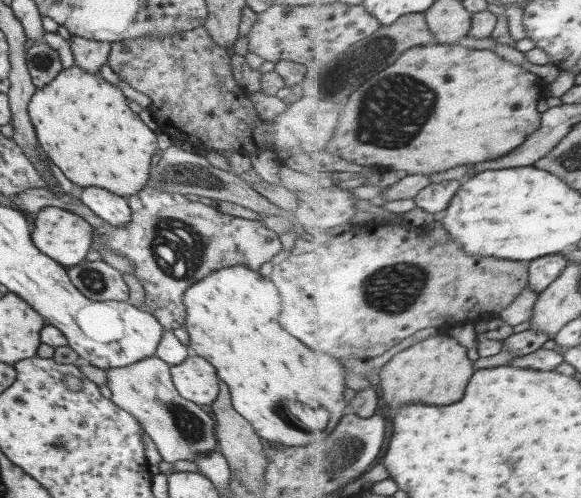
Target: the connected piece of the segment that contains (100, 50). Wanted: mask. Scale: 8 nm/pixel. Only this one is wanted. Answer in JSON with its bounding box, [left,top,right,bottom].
[68,35,110,73]

